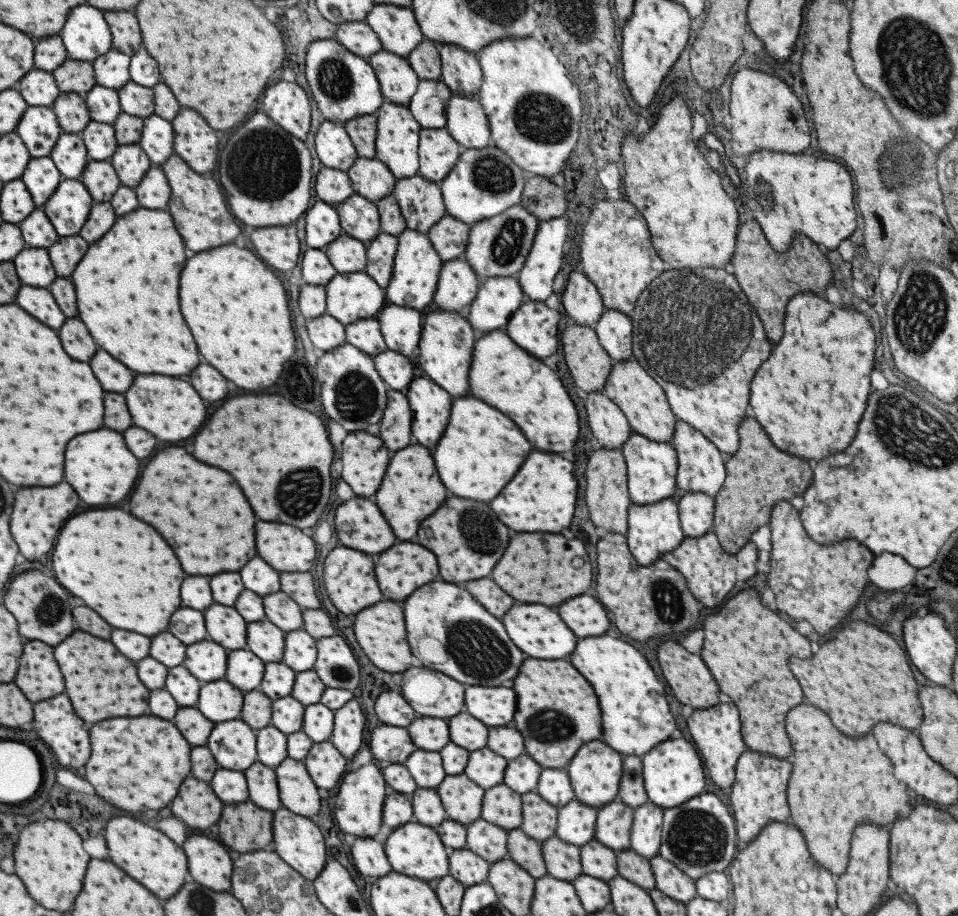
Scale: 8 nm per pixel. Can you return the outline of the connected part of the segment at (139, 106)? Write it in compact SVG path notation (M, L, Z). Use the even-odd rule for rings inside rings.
M128 80L116 91L121 112L140 119L144 119L153 113L153 92L151 88L139 86L139 84Z

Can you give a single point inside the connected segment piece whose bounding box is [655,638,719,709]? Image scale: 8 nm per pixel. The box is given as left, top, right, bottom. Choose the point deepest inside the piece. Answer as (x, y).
(689, 680)

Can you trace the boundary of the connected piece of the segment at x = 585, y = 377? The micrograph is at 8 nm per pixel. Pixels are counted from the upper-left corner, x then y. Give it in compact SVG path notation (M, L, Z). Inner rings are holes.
M573 321L563 328L559 342L575 386L586 393L602 390L613 360L599 344L595 331Z

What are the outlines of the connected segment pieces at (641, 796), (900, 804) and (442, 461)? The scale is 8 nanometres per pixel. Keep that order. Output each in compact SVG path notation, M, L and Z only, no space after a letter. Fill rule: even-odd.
M637 756L623 758L623 774L621 774L618 788L619 798L616 800L632 809L641 806L647 800L643 784L641 784L641 758Z
M797 704L795 708L791 708L785 716L785 730L793 748L793 770L785 790L791 822L801 830L813 860L817 864L823 864L821 867L825 867L834 876L841 875L848 863L849 838L853 826L861 820L887 824L895 821L897 817L907 815L911 811L907 787L893 776L893 766L881 754L871 734L865 738L847 738L841 732L837 732L837 728L833 728L829 716L825 716L819 708L811 704Z
M457 398L451 402L449 424L431 456L441 484L453 496L489 502L519 470L529 450L529 442L501 412L475 398Z

